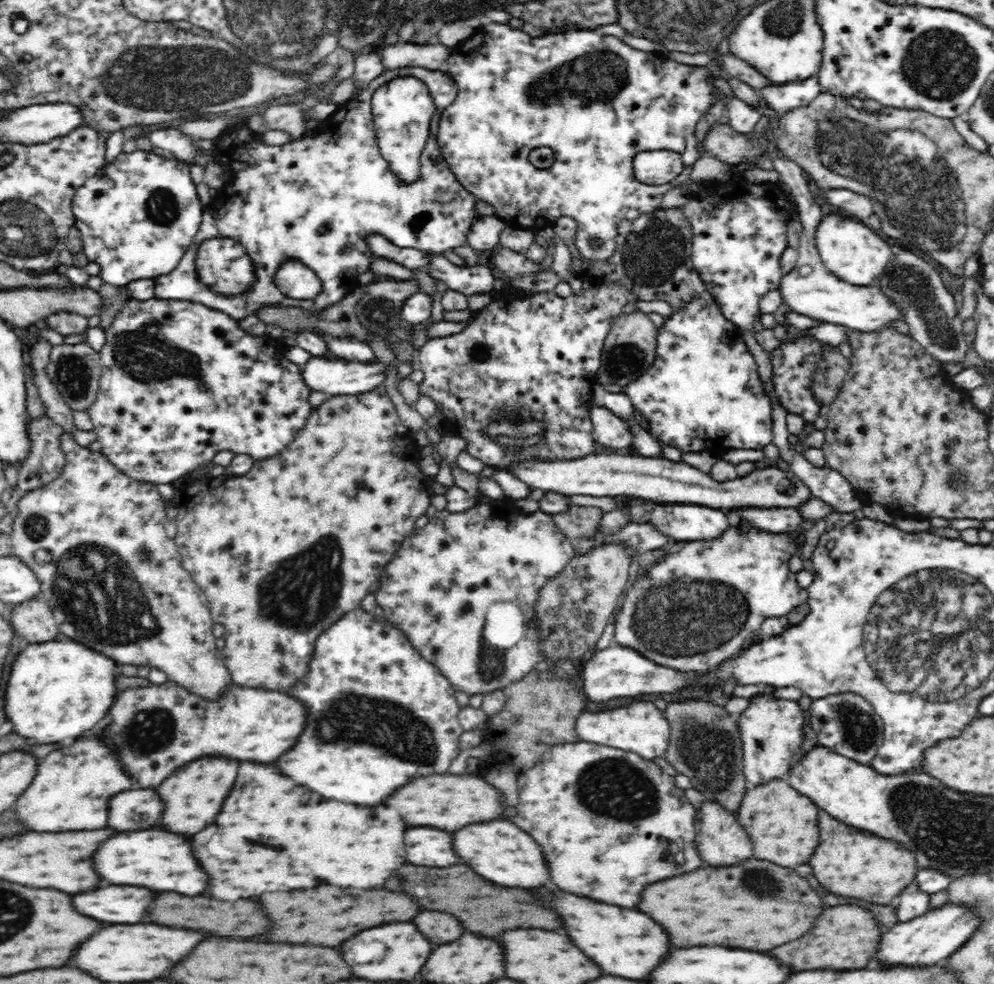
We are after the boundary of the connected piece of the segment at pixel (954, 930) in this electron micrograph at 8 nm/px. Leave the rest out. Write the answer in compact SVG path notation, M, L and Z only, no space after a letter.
M946 903L940 907L934 907L922 914L894 926L890 932L882 934L880 942L880 965L887 965L891 968L913 968L914 966L932 966L936 962L944 962L949 956L974 934L975 914L970 910L962 910L962 905Z

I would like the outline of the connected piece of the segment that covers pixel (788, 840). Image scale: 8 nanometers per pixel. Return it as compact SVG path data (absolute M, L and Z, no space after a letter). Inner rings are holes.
M785 778L748 790L736 818L748 830L754 844L754 856L760 860L796 868L806 864L818 846L818 806L786 784Z

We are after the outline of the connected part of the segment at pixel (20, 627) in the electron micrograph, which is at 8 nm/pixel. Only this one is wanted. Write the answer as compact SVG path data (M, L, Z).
M38 596L20 605L13 605L9 623L12 630L24 636L28 642L48 642L58 636L58 626L50 608L38 600Z

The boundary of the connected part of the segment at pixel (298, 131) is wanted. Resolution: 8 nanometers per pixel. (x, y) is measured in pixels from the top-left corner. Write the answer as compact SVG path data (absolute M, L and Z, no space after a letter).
M296 104L271 106L262 114L266 130L281 130L292 140L301 139L306 132L300 106Z

